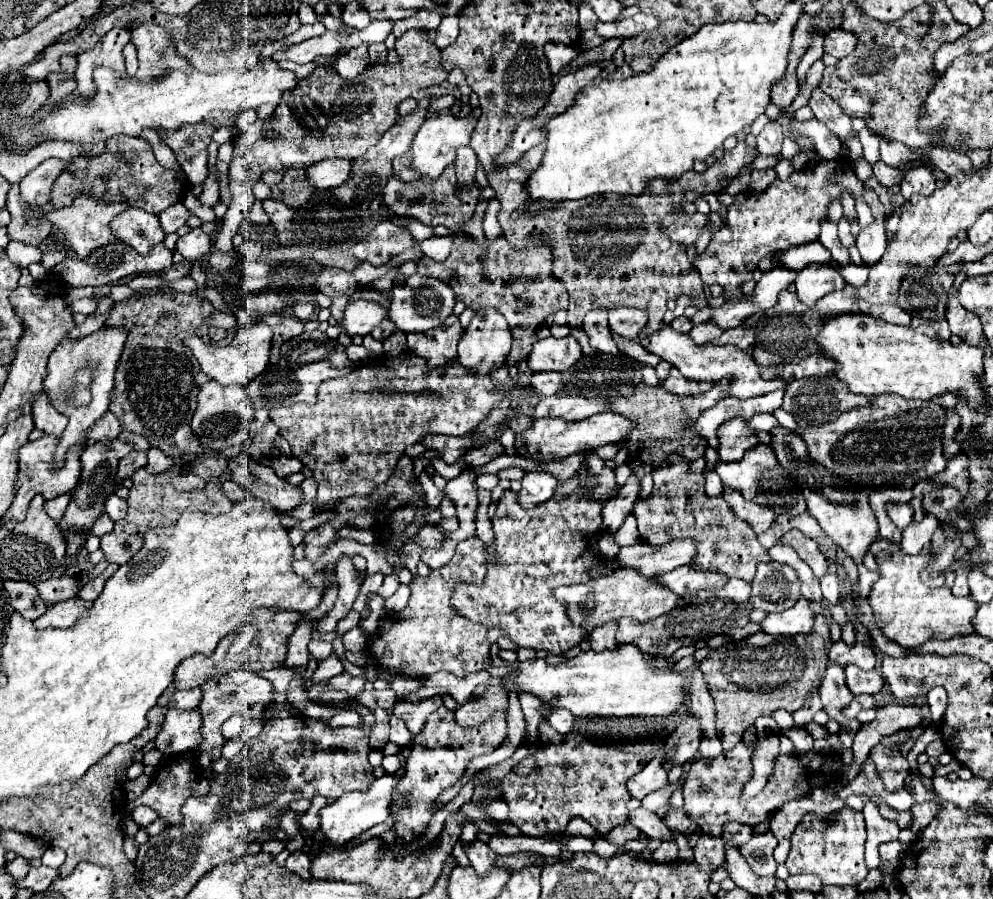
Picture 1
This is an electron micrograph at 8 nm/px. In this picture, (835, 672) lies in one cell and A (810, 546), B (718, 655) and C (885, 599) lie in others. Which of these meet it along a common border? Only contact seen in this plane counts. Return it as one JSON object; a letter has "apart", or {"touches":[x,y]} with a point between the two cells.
{"A":"apart","B":{"touches":[822,675]},"C":"apart"}

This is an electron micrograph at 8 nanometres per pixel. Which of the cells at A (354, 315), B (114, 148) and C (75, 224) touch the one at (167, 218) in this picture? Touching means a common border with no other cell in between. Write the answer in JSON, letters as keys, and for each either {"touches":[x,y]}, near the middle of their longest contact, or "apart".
{"A":"apart","B":{"touches":[169,206]},"C":"apart"}

